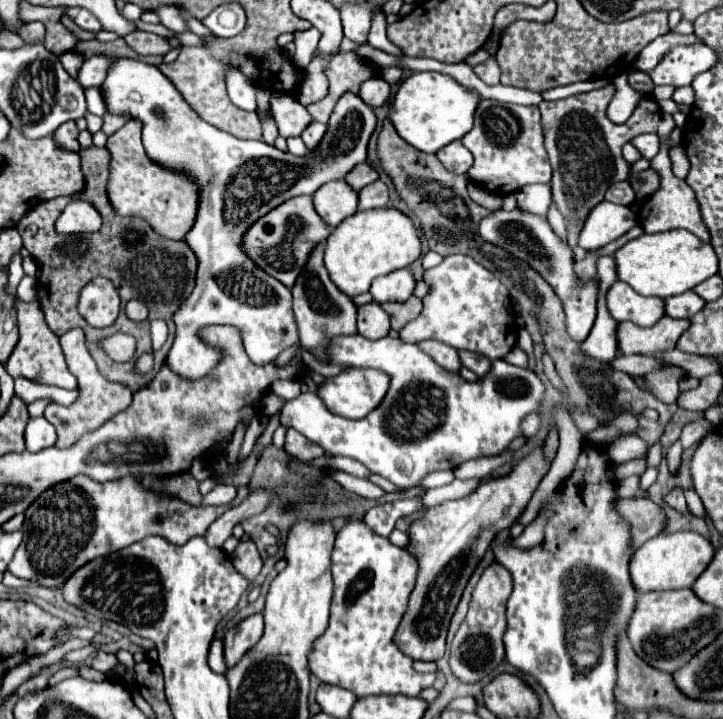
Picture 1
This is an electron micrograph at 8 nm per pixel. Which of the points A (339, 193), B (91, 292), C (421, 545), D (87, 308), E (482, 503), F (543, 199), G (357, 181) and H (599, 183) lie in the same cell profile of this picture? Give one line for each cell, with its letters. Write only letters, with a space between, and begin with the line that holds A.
A
B D
C E
F
G
H

